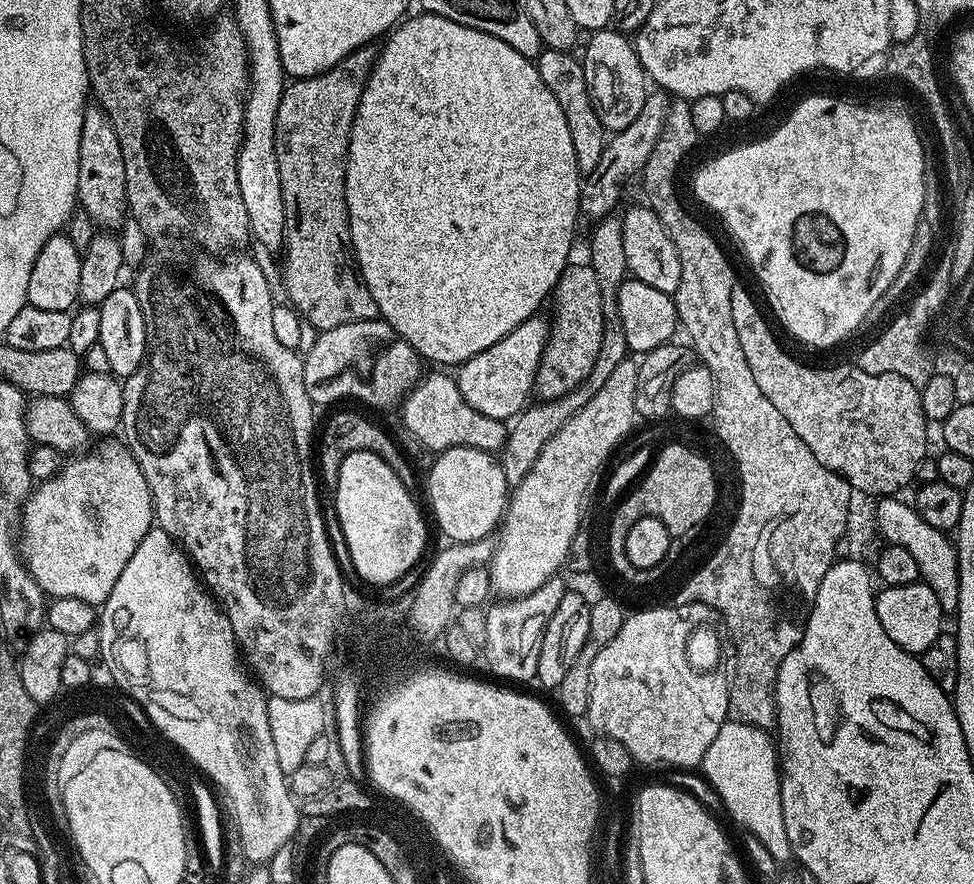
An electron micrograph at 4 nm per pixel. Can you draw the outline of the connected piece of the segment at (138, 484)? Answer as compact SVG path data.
M112 442L97 443L100 445L98 445L96 449L93 447L91 450L77 455L75 458L69 459L72 461L70 461L69 464L67 461L67 463L61 467L58 474L54 474L49 480L39 481L39 483L33 487L32 491L28 493L28 501L22 505L22 519L18 525L20 531L18 547L20 555L24 557L24 564L28 568L29 574L38 582L38 586L44 591L45 597L82 598L82 602L90 602L97 606L103 606L106 602L106 598L110 598L110 590L114 590L114 582L118 582L118 578L122 574L126 562L130 562L130 558L134 558L134 550L138 550L138 542L142 542L142 538L146 538L146 534L154 527L150 486L138 466L138 462L123 443L108 443Z

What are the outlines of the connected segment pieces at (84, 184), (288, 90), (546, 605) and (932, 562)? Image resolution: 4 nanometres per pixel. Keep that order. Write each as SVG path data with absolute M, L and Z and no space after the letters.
M99 106L85 107L82 118L82 142L78 154L78 194L79 207L84 208L93 218L96 226L104 230L116 230L124 223L128 212L128 195L126 194L126 162L122 162L122 146L118 146L118 134L114 134L114 122Z
M365 46L346 54L342 62L330 66L317 76L301 76L293 79L285 87L282 94L282 102L278 106L278 118L276 119L276 153L278 154L278 174L282 178L282 198L286 202L286 234L284 235L284 292L287 303L295 308L305 324L314 326L317 333L326 330L334 330L334 326L346 326L350 322L366 322L379 317L380 311L366 286L366 282L360 276L360 269L356 267L356 255L352 253L352 239L350 238L350 226L348 225L348 211L346 210L346 170L348 169L348 143L350 142L350 130L354 126L354 114L358 110L358 102L362 98L362 90L366 90L368 79L372 73L372 66L376 62L378 52L375 47Z
M559 575L551 576L538 590L525 596L500 598L489 603L486 608L486 642L482 645L482 660L488 663L495 679L500 682L517 680L524 684L535 681L538 670L538 650L542 646L542 638L550 618L554 618L554 610L558 610L558 602L562 602L566 585L560 581Z
M880 498L876 504L876 528L885 536L888 544L902 546L918 562L920 580L938 594L940 608L946 614L955 613L958 606L958 558L955 543L949 533L938 530L918 514L911 503L904 498Z

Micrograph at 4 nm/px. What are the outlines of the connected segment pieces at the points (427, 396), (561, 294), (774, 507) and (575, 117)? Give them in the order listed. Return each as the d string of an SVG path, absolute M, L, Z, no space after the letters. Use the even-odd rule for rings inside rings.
M432 370L432 373L421 375L416 385L408 391L402 401L404 408L404 428L420 444L433 448L439 454L448 448L477 448L483 452L499 453L508 437L505 421L486 418L462 398L455 379L447 376L447 371Z
M587 262L569 263L556 283L556 291L550 300L550 308L556 317L551 317L548 344L536 371L534 392L540 400L553 400L578 386L594 362L598 362L598 346L602 346L602 293L598 290L598 274L594 274Z
M676 98L669 103L666 122L662 126L662 134L658 138L650 158L643 166L642 177L644 176L644 192L648 195L648 200L646 200L647 207L652 208L654 214L658 214L662 226L666 226L666 234L670 234L670 242L674 242L674 246L678 250L678 262L682 262L682 282L678 282L678 290L674 294L676 319L682 332L685 332L692 339L690 348L698 357L699 363L705 364L711 373L716 374L714 378L714 394L716 397L712 407L712 416L714 420L719 420L718 428L722 428L722 432L726 432L728 444L732 444L736 450L740 450L740 460L742 460L742 468L744 469L744 508L741 513L741 525L736 525L732 530L732 535L728 537L728 542L724 544L724 548L720 550L719 555L712 557L712 564L709 564L704 577L704 587L706 586L706 588L704 588L704 593L702 594L708 600L708 603L715 604L717 608L723 608L725 616L728 617L728 622L732 629L735 629L736 640L739 641L740 659L734 663L734 667L731 669L728 686L728 720L734 724L749 724L755 728L772 730L776 728L775 694L778 670L782 666L786 654L790 654L790 650L794 650L800 645L808 615L814 606L814 598L818 594L818 586L822 586L822 578L826 578L826 570L830 570L830 566L836 560L835 546L838 538L842 538L849 531L847 529L848 507L852 504L854 489L843 476L839 476L837 472L832 472L826 466L822 466L818 462L818 458L814 458L808 453L808 447L804 445L802 438L798 438L798 434L794 434L790 422L786 422L786 418L782 418L782 414L778 414L778 410L774 410L774 406L768 403L767 398L762 394L762 390L758 390L758 382L754 382L754 374L750 374L750 366L746 366L746 354L742 354L742 342L738 342L738 333L734 330L734 317L730 314L730 294L738 286L738 280L732 277L732 264L728 261L727 254L720 249L719 242L694 217L688 216L687 210L680 205L680 200L676 197L676 171L679 170L680 163L691 154L696 140L698 141L698 134L694 130L694 118L690 118L691 109L692 105L687 100Z
M544 48L534 63L538 74L542 74L542 82L550 86L550 94L558 98L558 106L562 106L562 114L566 114L566 126L570 126L570 142L574 142L574 158L578 158L581 173L587 174L594 170L594 166L598 166L598 161L602 158L606 133L602 122L598 122L598 114L594 114L581 57L572 55L576 54L571 51Z

